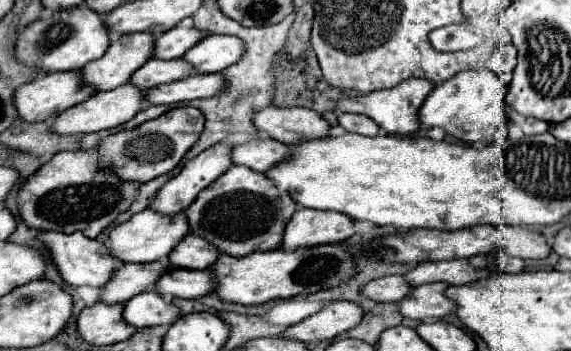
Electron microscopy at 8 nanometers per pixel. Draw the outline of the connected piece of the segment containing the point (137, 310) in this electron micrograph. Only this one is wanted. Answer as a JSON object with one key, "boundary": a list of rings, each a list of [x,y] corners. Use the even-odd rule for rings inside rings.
{"boundary":[[[154,290],[138,294],[126,302],[124,318],[128,324],[136,328],[158,326],[158,324],[174,324],[182,316],[180,308],[172,302],[166,302]]]}

